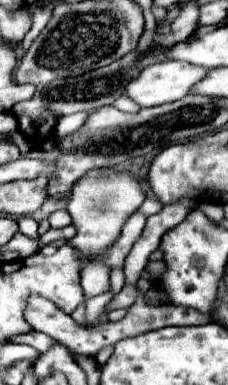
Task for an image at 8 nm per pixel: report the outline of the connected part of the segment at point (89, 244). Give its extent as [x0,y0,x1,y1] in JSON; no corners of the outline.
[67,168,145,298]

